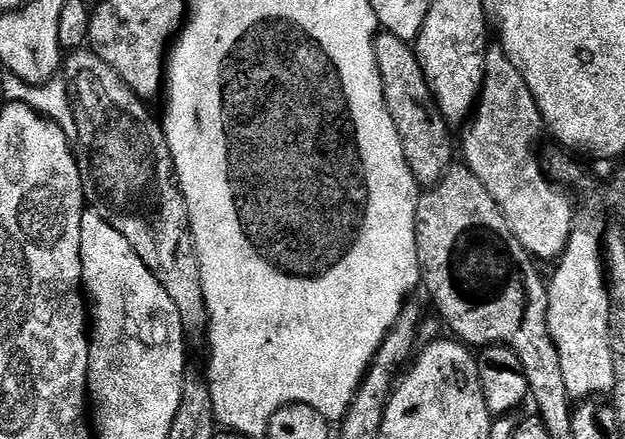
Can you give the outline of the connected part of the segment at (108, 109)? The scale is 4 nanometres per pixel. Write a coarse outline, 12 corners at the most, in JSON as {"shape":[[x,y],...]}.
{"shape":[[92,48],[63,61],[85,196],[206,336],[162,122]]}

